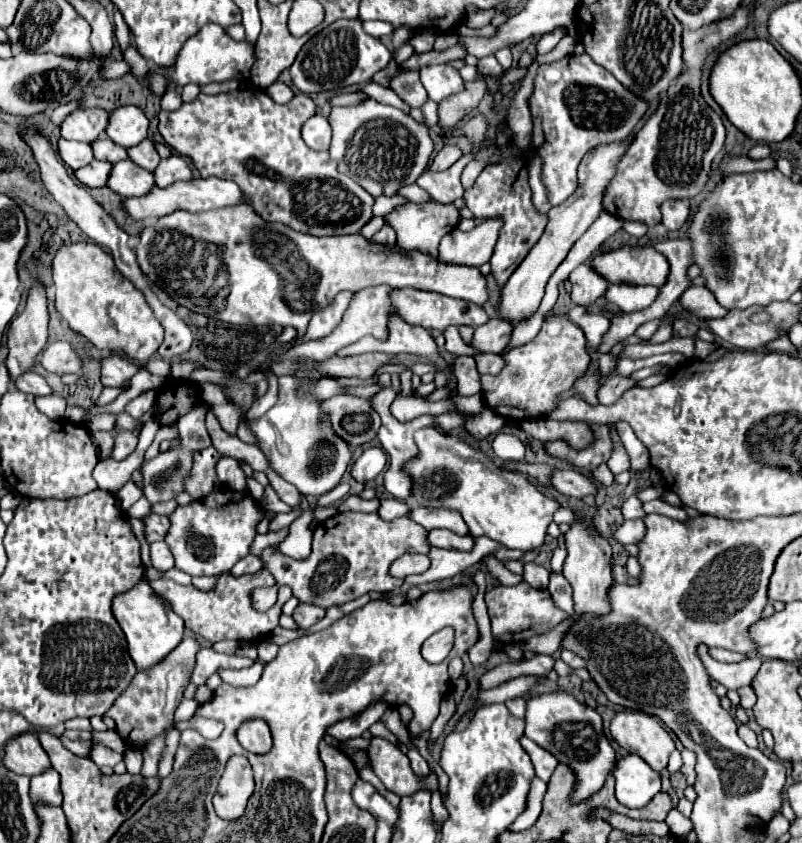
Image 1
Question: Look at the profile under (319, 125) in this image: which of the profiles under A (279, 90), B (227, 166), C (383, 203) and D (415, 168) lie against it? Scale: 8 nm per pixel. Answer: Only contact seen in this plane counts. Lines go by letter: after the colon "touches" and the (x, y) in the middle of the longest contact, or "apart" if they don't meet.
A: apart
B: touches (303, 139)
C: apart
D: touches (331, 133)

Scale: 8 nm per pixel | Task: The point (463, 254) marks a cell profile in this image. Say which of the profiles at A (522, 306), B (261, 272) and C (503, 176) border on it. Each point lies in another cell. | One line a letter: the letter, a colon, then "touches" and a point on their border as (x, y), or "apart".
A: apart
B: touches (455, 264)
C: touches (497, 233)

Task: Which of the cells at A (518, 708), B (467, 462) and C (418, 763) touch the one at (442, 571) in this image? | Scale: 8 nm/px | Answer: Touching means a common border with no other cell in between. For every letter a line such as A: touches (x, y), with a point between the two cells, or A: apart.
A: apart
B: touches (493, 540)
C: apart

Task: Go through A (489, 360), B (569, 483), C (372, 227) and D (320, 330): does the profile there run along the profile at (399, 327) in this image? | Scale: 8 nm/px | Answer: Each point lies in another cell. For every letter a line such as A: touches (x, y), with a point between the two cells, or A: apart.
A: apart
B: apart
C: apart
D: apart

